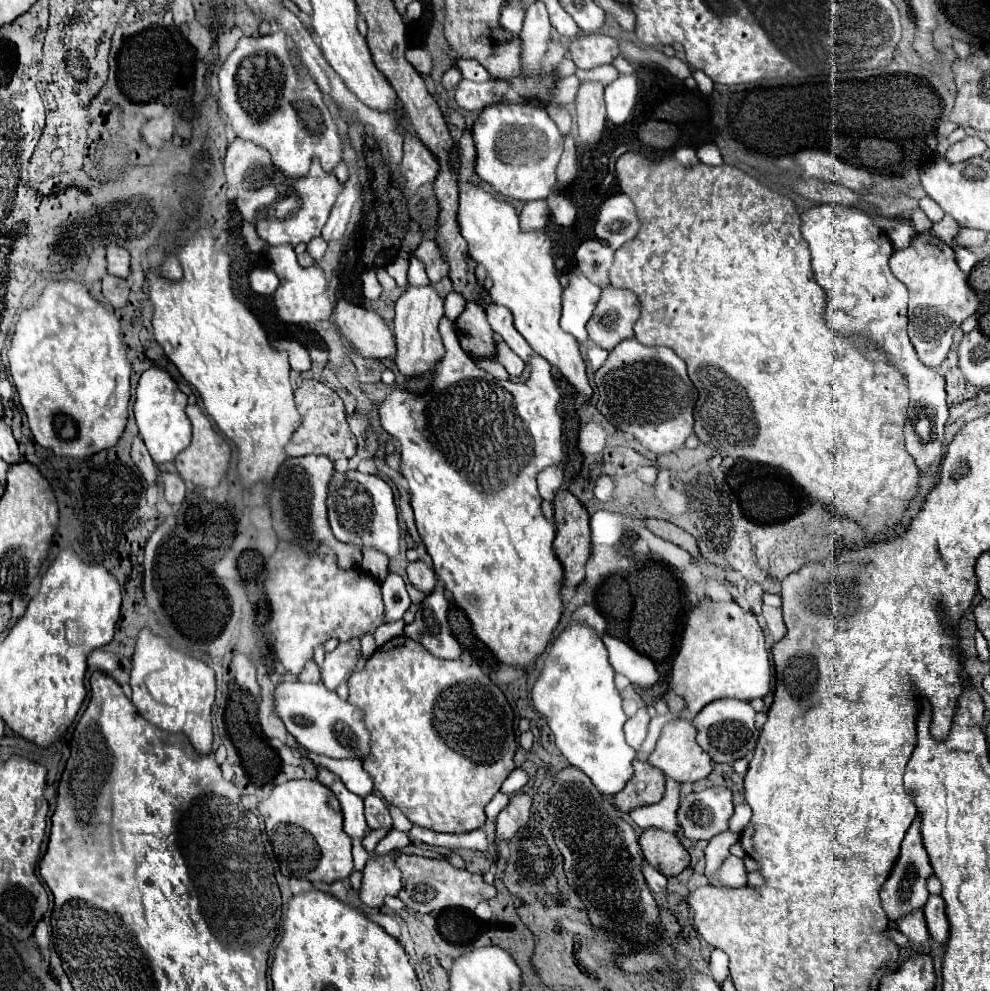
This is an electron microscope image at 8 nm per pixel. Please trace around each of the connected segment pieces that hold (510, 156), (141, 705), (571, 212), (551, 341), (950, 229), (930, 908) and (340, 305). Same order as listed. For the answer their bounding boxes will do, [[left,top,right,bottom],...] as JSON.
[[472,104,564,200],[130,628,216,754],[548,196,576,226],[458,180,592,398],[932,214,958,246],[922,894,948,944],[334,300,396,360]]

